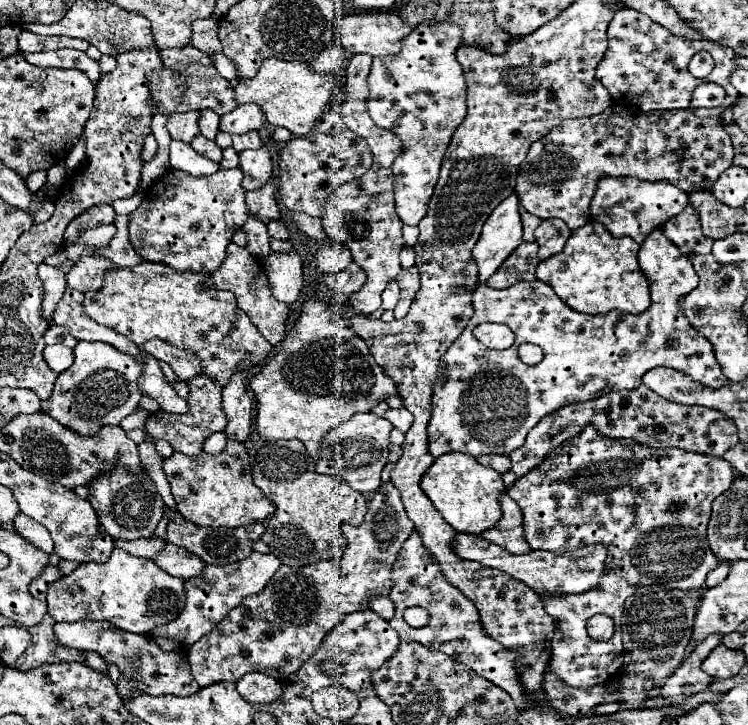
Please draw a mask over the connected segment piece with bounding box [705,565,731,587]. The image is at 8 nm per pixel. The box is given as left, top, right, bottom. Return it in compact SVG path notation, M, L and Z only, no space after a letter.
M717 565L709 575L707 575L707 587L715 587L715 585L719 585L725 577L727 577L727 573L729 573L729 567L731 565Z

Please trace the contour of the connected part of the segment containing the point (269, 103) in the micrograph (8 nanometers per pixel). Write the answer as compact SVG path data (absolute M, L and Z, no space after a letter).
M269 57L253 79L241 79L235 87L235 99L239 103L257 103L271 125L289 129L295 137L305 137L315 123L325 115L333 101L333 85L343 85L343 77L335 73L317 73L309 63L281 61Z

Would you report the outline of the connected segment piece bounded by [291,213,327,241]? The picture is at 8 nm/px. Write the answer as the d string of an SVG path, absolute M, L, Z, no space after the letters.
M291 213L291 217L293 217L295 225L297 225L307 237L317 239L317 241L323 241L323 239L327 237L325 231L323 231L323 227L321 227L321 219L309 217L309 215L305 215L305 213Z

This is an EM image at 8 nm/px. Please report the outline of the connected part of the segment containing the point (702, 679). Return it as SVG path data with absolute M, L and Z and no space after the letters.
M721 635L705 637L705 641L701 641L691 651L691 655L675 669L675 673L665 681L665 689L661 687L661 695L673 699L673 703L679 703L683 697L705 691L713 679L701 671L701 663L719 643L721 643Z

